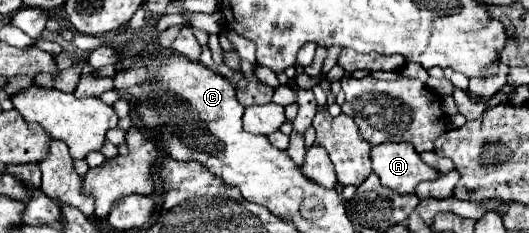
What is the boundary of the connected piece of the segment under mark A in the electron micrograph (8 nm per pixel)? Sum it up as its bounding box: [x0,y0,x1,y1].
[370,144,440,194]

